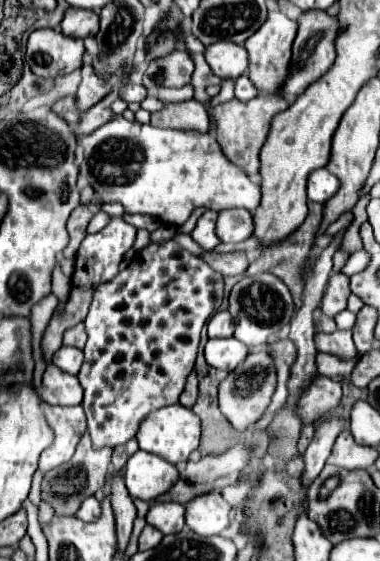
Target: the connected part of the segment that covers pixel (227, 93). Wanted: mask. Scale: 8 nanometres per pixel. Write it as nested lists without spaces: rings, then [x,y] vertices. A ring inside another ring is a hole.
[[[225,80],[223,84],[221,84],[221,92],[209,102],[209,106],[207,106],[207,110],[211,110],[211,108],[215,108],[215,104],[221,104],[221,102],[227,102],[227,100],[231,100],[233,98],[233,80]]]

